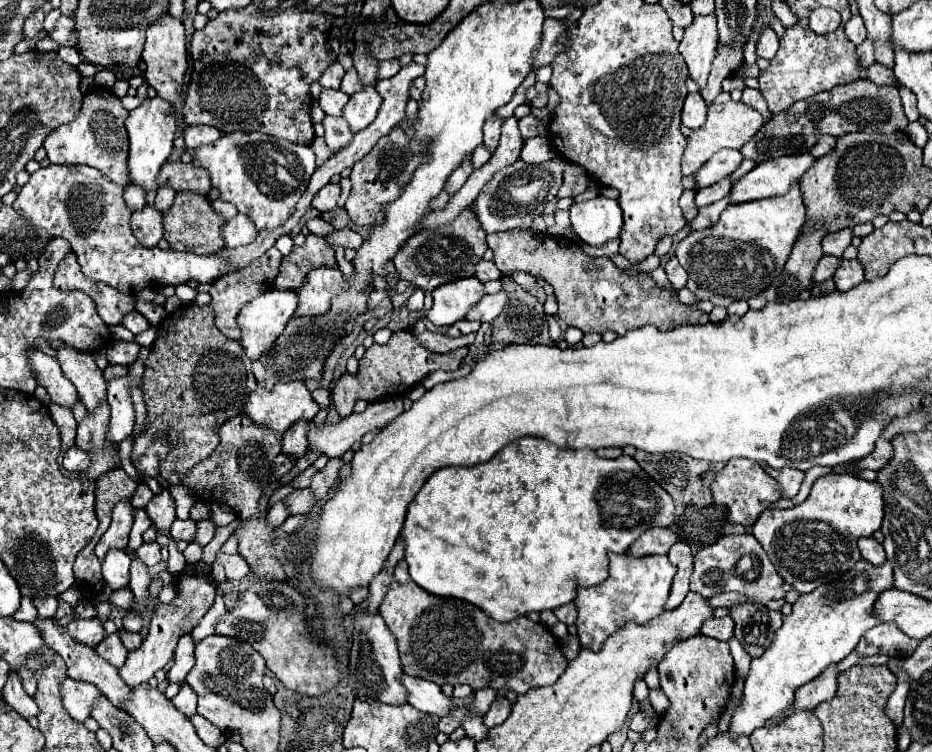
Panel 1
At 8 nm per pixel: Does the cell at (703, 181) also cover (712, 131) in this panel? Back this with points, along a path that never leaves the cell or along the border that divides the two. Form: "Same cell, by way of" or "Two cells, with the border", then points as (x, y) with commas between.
Two cells, with the border (694, 176), (719, 150), (725, 148), (740, 150)

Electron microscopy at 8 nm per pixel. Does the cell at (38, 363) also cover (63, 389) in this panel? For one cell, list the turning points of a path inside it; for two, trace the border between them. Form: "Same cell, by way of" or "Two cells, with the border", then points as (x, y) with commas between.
Same cell, by way of (48, 381)

